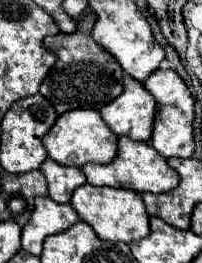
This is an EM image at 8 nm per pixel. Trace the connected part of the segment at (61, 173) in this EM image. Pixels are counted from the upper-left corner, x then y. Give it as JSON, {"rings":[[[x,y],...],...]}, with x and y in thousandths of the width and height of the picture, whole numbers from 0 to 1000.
{"rings":[[[228,608],[208,631],[198,631],[198,654],[228,669],[238,684],[238,745],[267,760],[267,768],[297,768],[297,776],[327,776],[347,768],[347,745],[356,730],[426,700],[426,669],[406,662],[396,639],[366,639],[366,631],[307,631],[267,608]]]}

